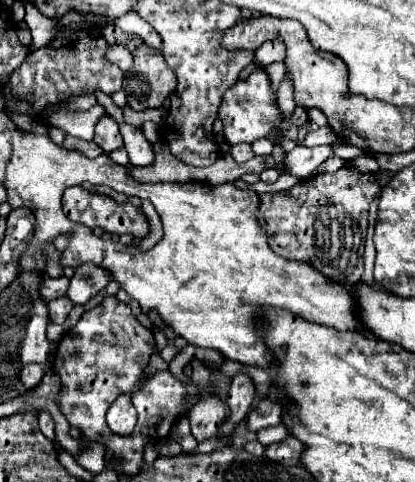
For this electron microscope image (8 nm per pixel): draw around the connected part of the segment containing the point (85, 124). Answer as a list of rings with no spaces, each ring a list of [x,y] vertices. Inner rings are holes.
[[[60,105],[60,107],[46,111],[44,119],[46,119],[46,123],[62,129],[68,135],[88,141],[94,137],[94,125],[102,117],[102,113],[104,113],[104,109],[100,105],[94,105],[88,111],[72,111],[72,109]]]

